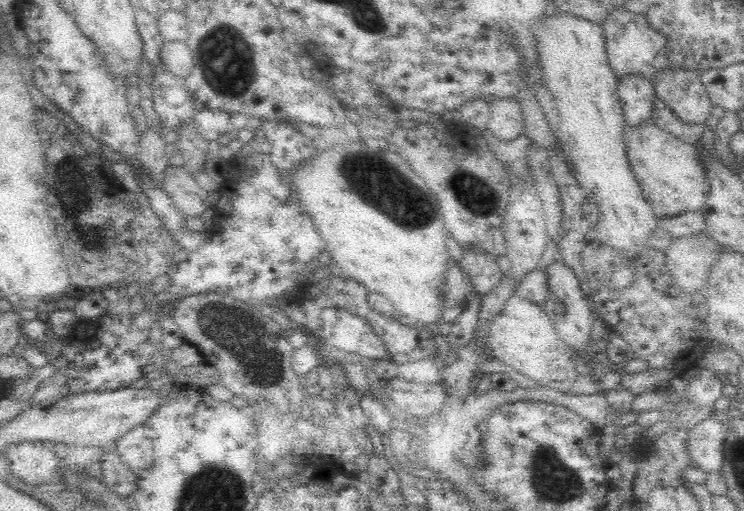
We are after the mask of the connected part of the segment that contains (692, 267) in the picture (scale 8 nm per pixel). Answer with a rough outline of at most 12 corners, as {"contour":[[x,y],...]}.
{"contour":[[705,230],[663,252],[672,280],[701,293],[721,246]]}

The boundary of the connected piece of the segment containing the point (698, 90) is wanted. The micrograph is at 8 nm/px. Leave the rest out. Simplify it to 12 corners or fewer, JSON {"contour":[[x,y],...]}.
{"contour":[[656,72],[655,97],[682,122],[705,124],[715,107],[698,72]]}

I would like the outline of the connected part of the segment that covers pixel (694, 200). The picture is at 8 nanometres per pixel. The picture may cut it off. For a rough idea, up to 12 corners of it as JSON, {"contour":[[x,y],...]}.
{"contour":[[625,124],[629,166],[655,216],[703,208],[692,143]]}

